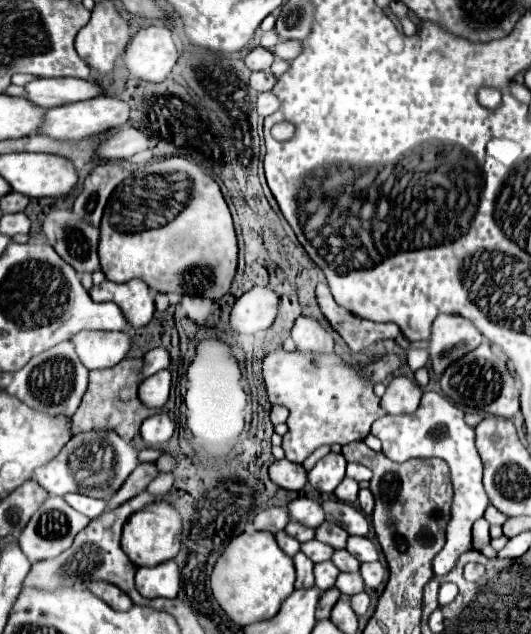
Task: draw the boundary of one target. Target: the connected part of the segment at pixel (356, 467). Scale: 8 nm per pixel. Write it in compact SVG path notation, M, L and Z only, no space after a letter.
M348 464L346 476L362 482L362 480L370 480L372 478L372 470L366 468L366 466L362 466L362 464Z

